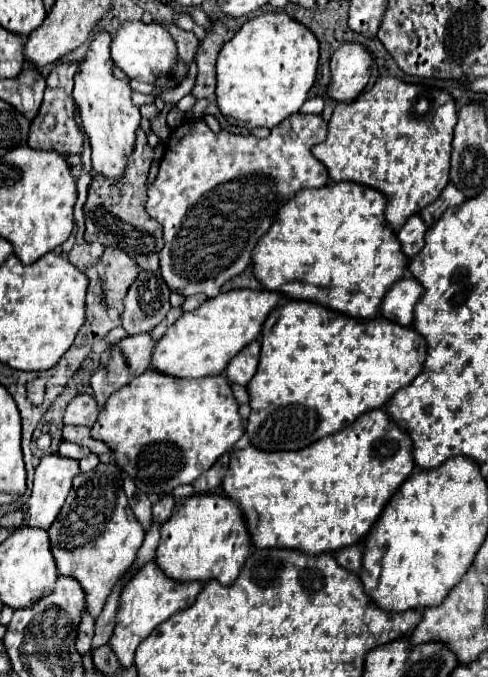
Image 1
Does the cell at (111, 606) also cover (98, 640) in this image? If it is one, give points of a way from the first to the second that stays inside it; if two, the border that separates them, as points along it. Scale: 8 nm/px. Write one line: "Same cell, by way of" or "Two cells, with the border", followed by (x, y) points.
Same cell, by way of (102, 623)

